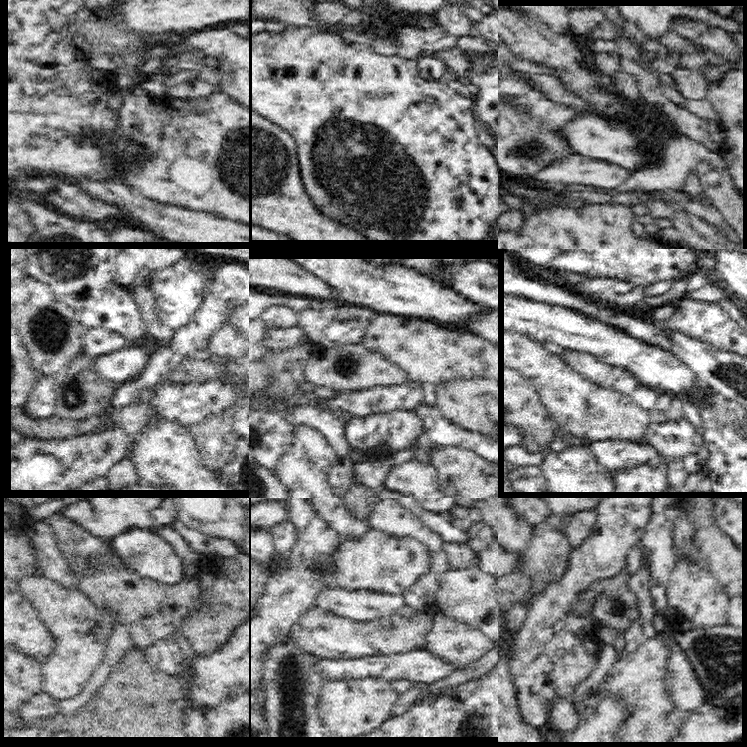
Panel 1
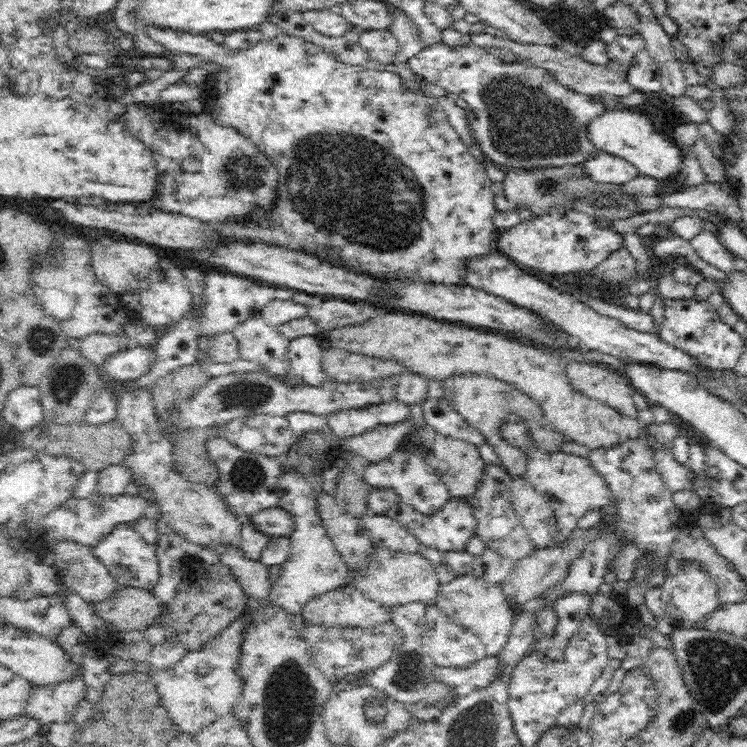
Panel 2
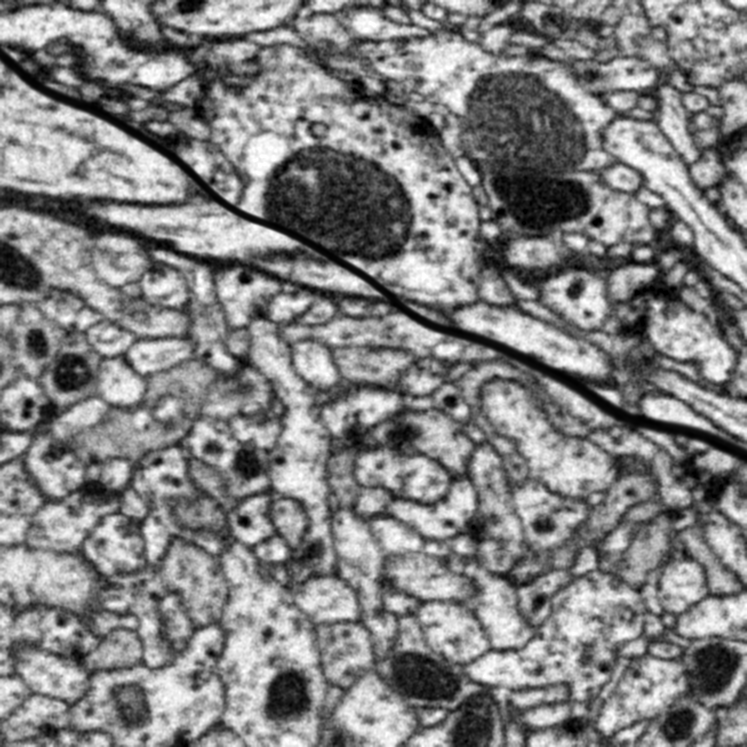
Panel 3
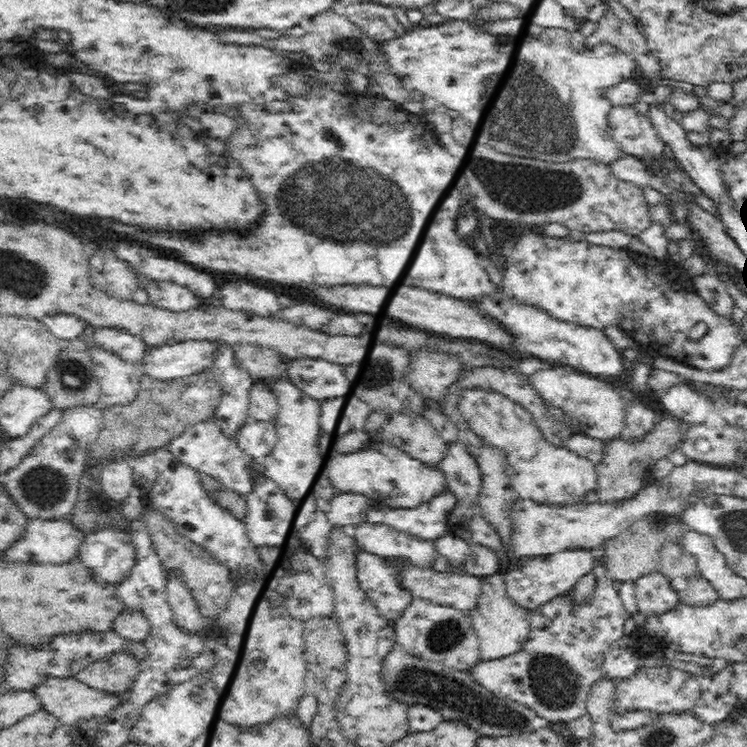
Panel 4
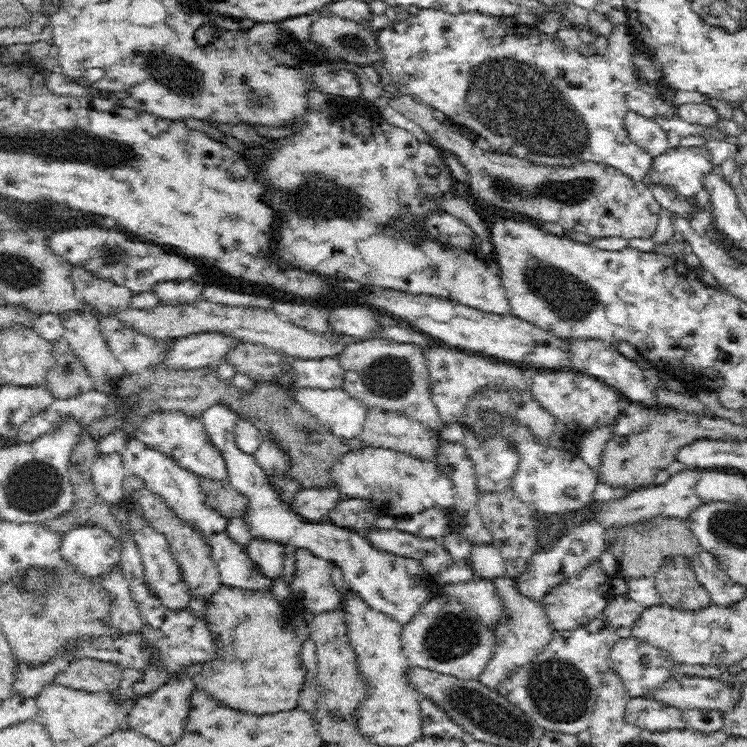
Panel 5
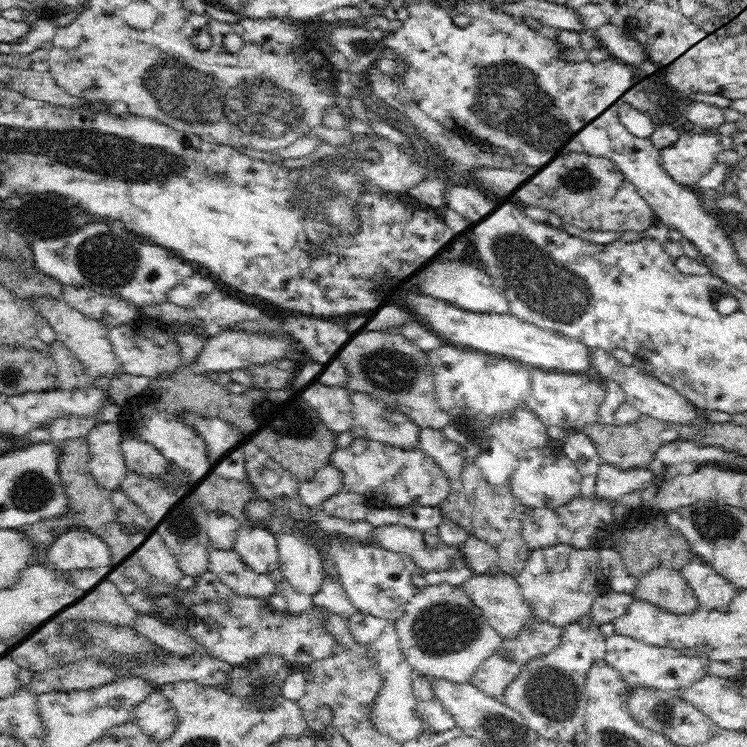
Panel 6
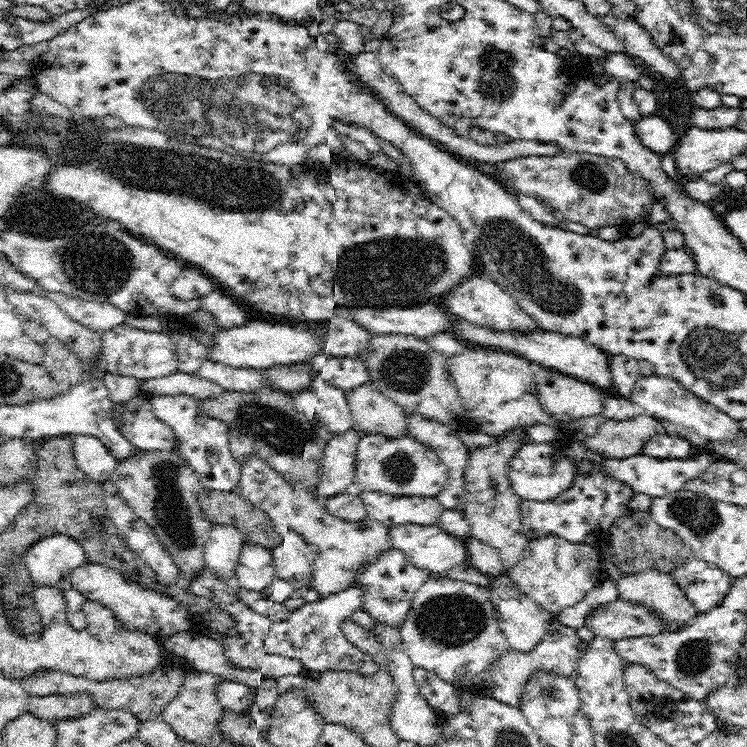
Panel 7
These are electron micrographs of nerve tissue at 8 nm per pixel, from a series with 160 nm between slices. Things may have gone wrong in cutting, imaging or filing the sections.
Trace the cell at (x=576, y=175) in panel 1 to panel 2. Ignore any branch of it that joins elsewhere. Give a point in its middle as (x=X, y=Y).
(x=601, y=167)

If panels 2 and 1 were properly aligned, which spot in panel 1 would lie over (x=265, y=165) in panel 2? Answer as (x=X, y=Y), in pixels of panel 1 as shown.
(x=268, y=155)

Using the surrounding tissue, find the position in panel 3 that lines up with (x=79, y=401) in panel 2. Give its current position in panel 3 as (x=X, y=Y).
(x=82, y=396)

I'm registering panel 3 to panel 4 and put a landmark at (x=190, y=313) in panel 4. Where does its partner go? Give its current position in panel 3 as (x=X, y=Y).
(x=185, y=304)

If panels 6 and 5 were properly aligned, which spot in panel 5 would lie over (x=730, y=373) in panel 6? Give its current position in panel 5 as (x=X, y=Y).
(x=734, y=377)

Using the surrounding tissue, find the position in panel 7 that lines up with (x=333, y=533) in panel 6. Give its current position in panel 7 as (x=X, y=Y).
(x=339, y=532)

